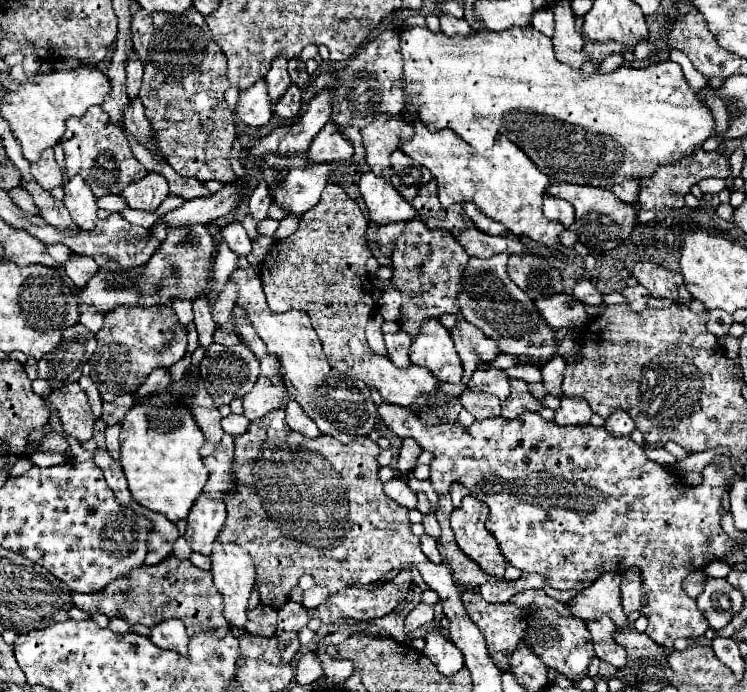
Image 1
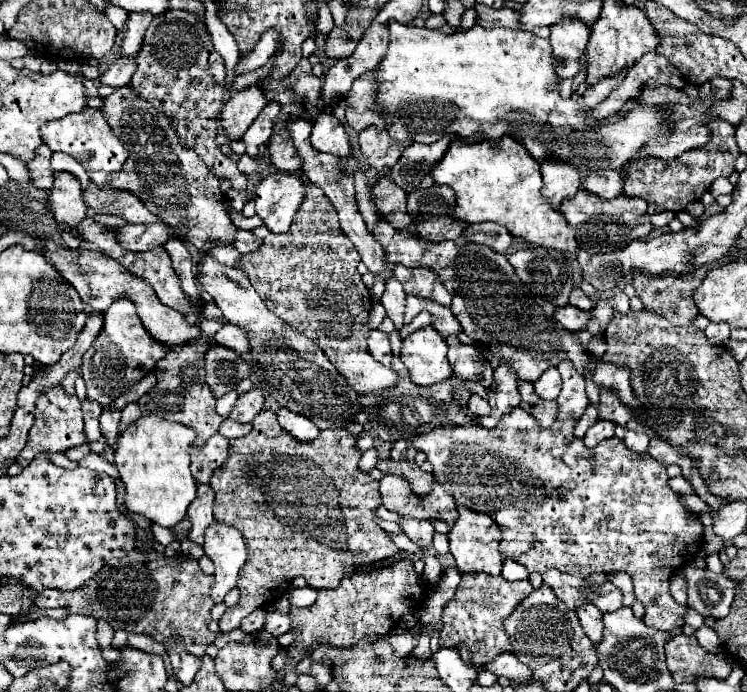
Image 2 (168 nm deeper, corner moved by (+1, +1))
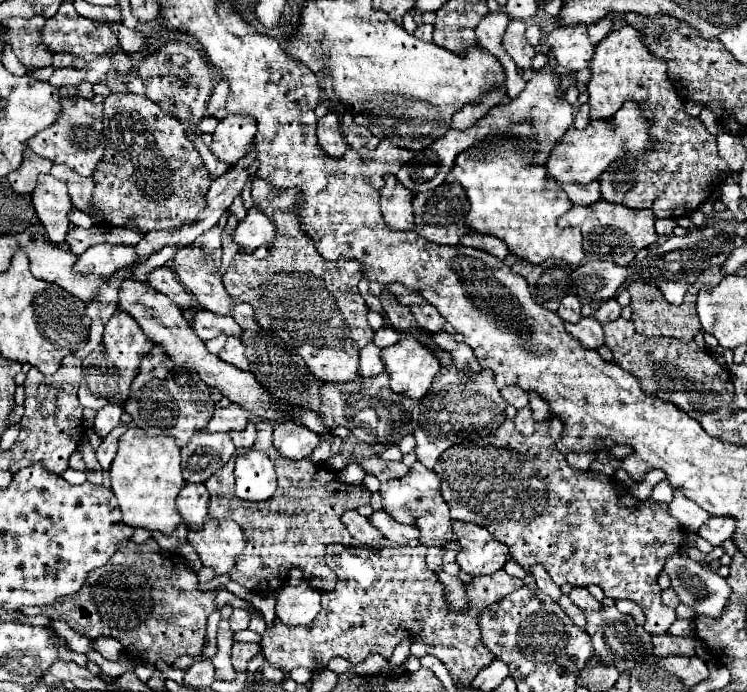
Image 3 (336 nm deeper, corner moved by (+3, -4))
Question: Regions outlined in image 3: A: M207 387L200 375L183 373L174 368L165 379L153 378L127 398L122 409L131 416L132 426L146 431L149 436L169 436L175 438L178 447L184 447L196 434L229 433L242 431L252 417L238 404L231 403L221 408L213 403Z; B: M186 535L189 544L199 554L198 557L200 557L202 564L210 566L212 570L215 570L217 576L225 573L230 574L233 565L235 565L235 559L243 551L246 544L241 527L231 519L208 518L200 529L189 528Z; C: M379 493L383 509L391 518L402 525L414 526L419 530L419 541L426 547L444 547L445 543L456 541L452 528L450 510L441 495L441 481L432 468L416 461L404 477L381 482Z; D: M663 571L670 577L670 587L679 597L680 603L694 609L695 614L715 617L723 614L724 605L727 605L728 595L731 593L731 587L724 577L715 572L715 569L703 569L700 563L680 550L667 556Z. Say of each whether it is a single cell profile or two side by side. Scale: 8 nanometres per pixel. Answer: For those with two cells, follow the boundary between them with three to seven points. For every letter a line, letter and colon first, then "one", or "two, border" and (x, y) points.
A: two, border (217, 405), (200, 429), (200, 433)
B: one
C: one
D: one

